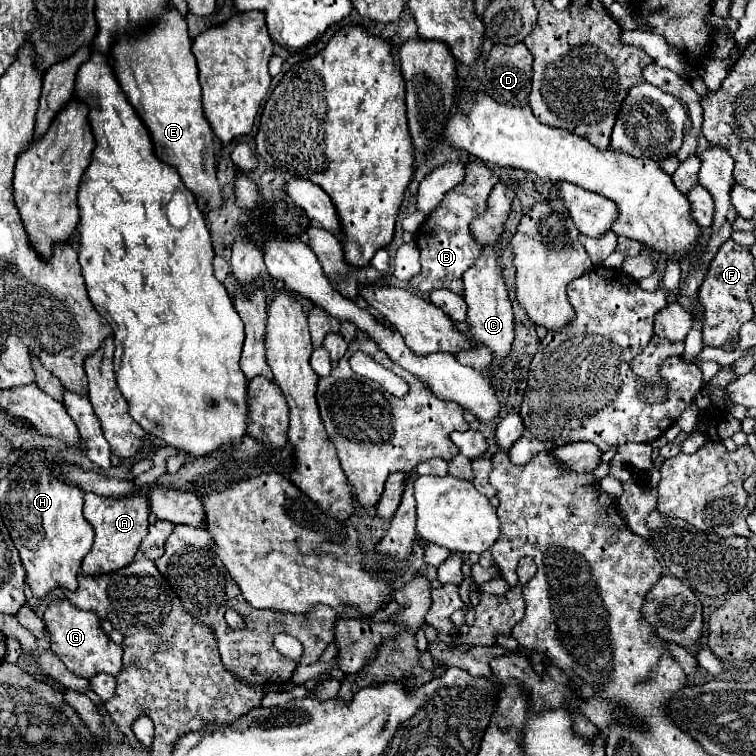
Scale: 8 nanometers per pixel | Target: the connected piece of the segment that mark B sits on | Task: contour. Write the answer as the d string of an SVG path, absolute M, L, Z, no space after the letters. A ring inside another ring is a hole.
M470 162L466 166L466 180L446 192L442 202L426 216L426 222L416 232L416 246L420 250L420 264L422 272L410 280L410 286L420 292L428 294L436 288L446 288L454 294L464 294L462 274L476 264L482 254L480 244L470 234L470 222L486 212L486 200L492 186L498 182L498 176L492 174L482 162Z

